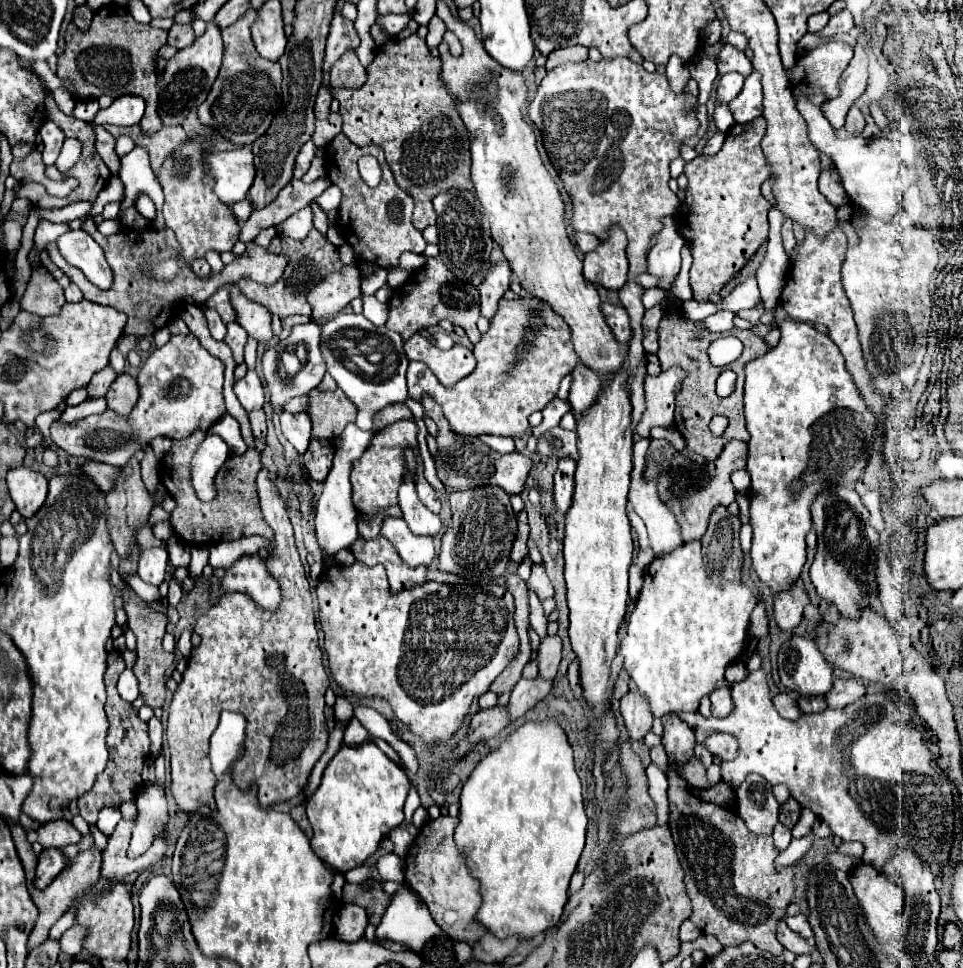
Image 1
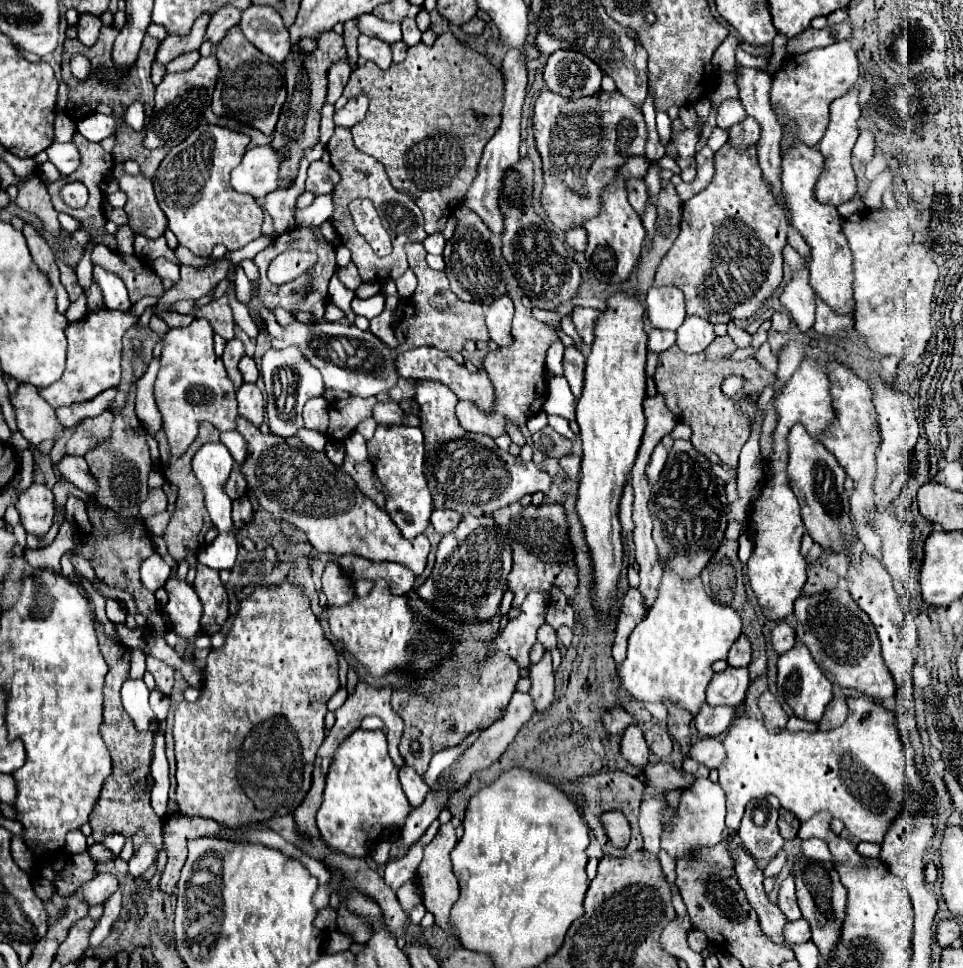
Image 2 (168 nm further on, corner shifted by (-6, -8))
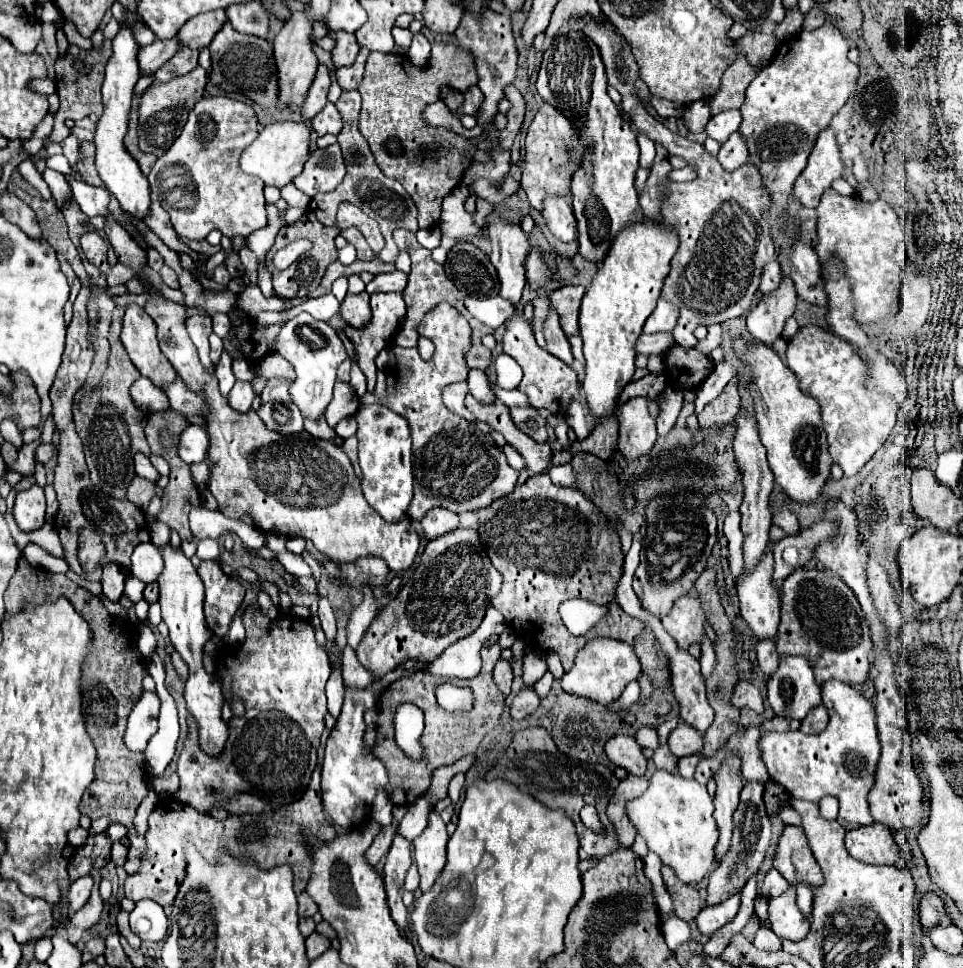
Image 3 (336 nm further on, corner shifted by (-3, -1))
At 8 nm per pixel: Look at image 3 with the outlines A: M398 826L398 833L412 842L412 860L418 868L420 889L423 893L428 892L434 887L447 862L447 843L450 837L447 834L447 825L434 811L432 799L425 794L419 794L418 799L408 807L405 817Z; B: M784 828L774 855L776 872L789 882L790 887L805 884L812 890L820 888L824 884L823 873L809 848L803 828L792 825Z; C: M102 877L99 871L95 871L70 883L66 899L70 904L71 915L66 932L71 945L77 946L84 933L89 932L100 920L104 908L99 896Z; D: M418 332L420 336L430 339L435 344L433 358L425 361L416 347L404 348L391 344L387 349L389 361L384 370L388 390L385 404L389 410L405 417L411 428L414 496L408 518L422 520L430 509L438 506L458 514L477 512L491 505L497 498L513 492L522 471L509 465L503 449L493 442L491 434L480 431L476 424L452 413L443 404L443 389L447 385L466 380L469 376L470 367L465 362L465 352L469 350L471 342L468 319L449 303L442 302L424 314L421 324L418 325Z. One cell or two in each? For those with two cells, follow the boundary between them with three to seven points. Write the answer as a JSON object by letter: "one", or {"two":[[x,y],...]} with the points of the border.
{"A":{"two":[[433,811],[428,815],[424,829],[411,841]]},"B":"one","C":{"two":[[91,874],[93,886],[88,898],[81,908],[71,913]]},"D":"one"}

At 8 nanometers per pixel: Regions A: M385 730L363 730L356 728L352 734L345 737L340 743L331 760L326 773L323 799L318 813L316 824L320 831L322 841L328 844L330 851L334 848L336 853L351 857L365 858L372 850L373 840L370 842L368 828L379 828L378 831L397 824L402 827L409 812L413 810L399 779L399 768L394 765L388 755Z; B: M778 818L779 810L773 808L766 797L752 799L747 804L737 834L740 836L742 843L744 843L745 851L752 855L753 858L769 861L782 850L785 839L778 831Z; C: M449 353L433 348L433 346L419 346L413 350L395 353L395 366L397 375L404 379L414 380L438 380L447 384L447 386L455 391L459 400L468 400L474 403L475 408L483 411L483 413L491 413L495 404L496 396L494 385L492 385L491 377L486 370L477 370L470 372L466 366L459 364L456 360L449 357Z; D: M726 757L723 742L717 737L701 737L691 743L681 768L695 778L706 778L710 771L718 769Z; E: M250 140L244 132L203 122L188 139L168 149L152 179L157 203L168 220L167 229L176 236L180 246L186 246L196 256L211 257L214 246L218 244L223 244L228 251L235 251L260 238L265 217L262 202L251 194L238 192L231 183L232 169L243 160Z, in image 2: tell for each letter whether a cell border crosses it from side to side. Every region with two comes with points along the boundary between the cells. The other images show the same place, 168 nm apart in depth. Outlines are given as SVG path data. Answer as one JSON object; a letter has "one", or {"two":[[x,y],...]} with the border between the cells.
{"A":"one","B":"one","C":"one","D":{"two":[[686,757],[702,763],[710,770]]},"E":"one"}

